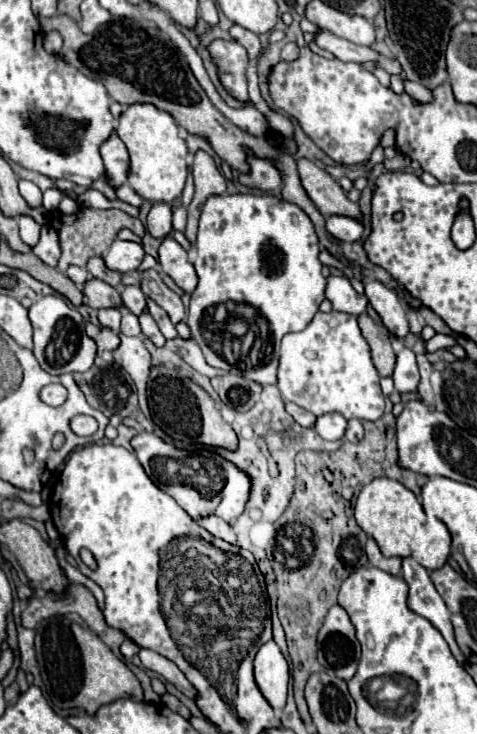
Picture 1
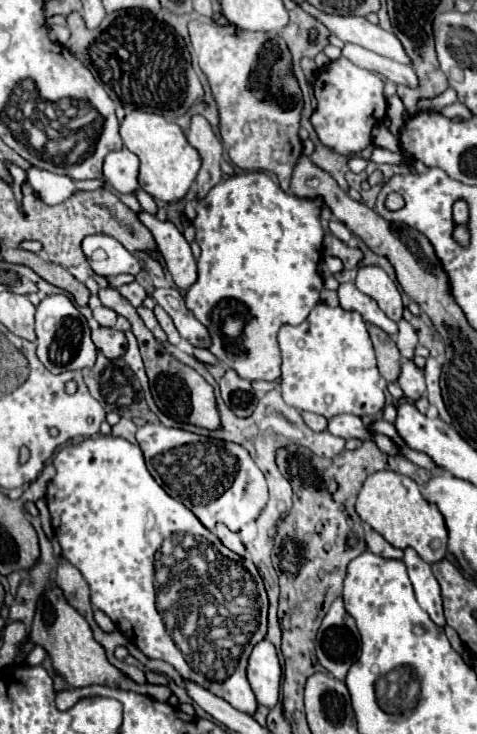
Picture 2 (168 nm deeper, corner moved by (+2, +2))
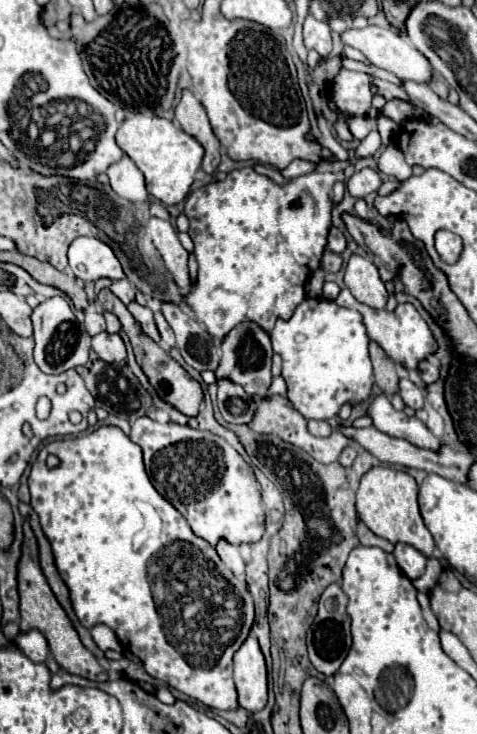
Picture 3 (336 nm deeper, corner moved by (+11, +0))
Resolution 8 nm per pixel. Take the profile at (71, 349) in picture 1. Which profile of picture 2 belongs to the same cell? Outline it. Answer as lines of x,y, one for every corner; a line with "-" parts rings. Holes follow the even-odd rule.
47,296
45,300
41,300
35,314
35,330
37,356
49,372
61,374
67,370
91,368
95,364
97,348
91,340
91,328
87,326
85,316
75,308
75,304
67,296

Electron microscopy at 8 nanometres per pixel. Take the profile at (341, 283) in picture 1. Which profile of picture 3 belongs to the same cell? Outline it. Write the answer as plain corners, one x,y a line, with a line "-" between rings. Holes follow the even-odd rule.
342,288
338,298
336,298
336,304
338,306
346,306
346,308
354,308
362,314
362,322
368,330
368,336
370,340
378,342
382,346
382,350
398,364
402,364
404,368
416,368
418,362
422,358
426,358
430,352
436,350
436,342
432,338
432,332
428,328
428,324
422,320
422,316
416,312
416,308
412,304
398,304
394,312
388,312
388,310
374,310
366,304
360,304
348,288

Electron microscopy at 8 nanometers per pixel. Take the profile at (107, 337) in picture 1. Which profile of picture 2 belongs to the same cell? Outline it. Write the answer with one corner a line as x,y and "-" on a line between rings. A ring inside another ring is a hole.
95,328
93,342
107,358
121,358
127,350
125,334
115,328

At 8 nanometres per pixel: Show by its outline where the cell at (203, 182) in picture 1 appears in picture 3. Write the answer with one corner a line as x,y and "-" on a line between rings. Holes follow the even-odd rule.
184,90
180,104
176,106
176,120
180,124
180,128
184,132
188,132
188,136
196,138
202,148
204,148
204,160
202,160
202,170
206,174
214,174
220,162
220,142
214,136
206,110
202,108
202,104
194,98
194,94
190,90

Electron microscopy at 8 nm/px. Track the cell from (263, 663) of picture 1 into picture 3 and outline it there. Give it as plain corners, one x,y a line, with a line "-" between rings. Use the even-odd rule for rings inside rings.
250,636
234,656
234,682
238,690
238,702
248,712
258,712
268,700
268,676
266,662
260,644

